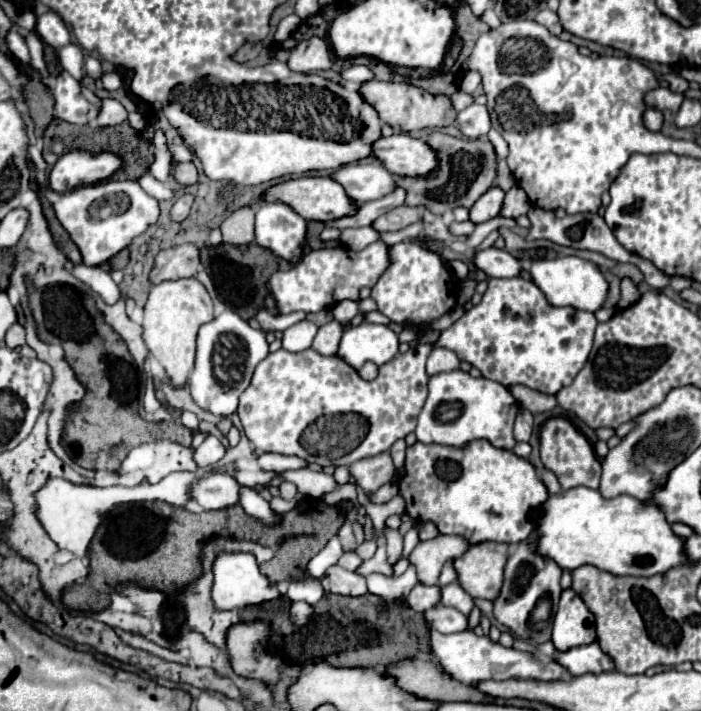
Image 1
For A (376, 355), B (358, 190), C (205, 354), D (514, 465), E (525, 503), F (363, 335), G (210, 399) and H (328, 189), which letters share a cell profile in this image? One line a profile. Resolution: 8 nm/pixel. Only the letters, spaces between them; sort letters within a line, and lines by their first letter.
A F
B
C G
D E
H

